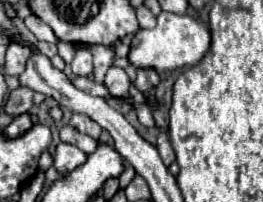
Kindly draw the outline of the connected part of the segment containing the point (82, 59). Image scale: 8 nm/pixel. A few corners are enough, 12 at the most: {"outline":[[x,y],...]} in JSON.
{"outline":[[78,49],[70,63],[74,75],[92,73],[92,53]]}

